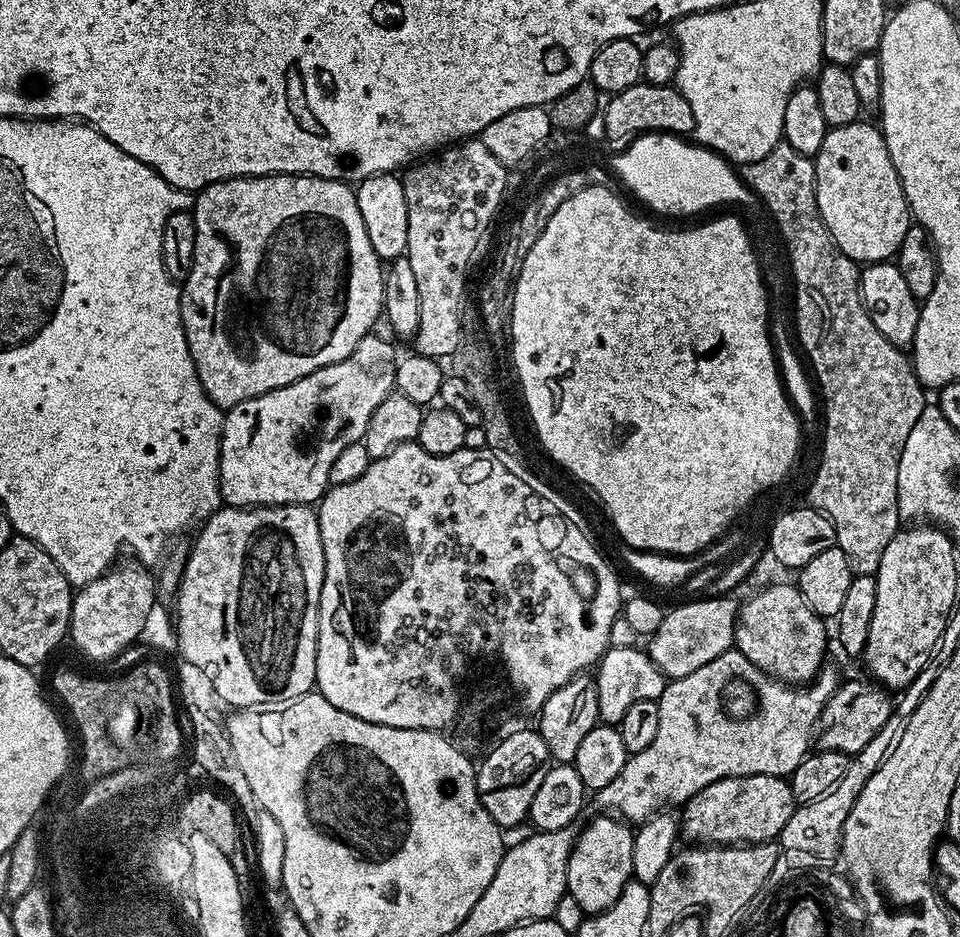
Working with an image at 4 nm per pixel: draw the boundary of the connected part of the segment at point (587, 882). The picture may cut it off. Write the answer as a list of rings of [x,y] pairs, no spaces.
[[[612,814],[596,816],[576,837],[576,845],[572,848],[570,862],[566,870],[568,879],[567,895],[582,906],[585,914],[605,912],[622,894],[622,890],[633,879],[634,835],[633,829],[623,819]]]

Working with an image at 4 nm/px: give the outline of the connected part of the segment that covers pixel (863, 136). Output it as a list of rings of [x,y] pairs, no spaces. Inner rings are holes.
[[[864,123],[829,128],[822,150],[814,157],[816,201],[832,240],[850,259],[888,262],[906,238],[910,223],[908,199],[894,170],[884,133],[875,123]]]

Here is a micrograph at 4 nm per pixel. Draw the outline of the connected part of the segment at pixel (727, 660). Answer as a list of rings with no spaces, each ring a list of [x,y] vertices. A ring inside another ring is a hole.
[[[729,650],[718,654],[718,658],[714,658],[714,662],[706,662],[706,666],[694,670],[694,674],[686,674],[686,678],[668,680],[665,683],[658,701],[658,735],[654,737],[654,742],[650,742],[650,746],[646,746],[646,750],[631,753],[626,766],[622,766],[622,774],[618,774],[618,778],[614,778],[614,782],[610,782],[610,786],[599,789],[598,796],[600,796],[601,802],[608,807],[605,809],[615,810],[625,821],[643,822],[649,820],[651,816],[657,815],[661,810],[667,809],[664,808],[667,804],[677,804],[677,806],[687,804],[690,797],[698,794],[698,790],[702,790],[722,778],[734,778],[735,776],[791,777],[792,771],[798,766],[798,762],[802,762],[813,747],[822,710],[834,694],[834,690],[841,683],[842,676],[839,676],[831,666],[821,668],[816,679],[807,686],[793,686],[785,684],[783,680],[776,680],[774,677],[766,675],[762,670],[758,670],[758,666],[754,666],[754,662],[750,662],[750,658],[746,658],[741,652]]]

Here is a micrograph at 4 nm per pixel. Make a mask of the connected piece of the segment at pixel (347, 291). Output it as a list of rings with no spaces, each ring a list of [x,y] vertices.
[[[236,176],[232,180],[220,180],[216,184],[208,184],[200,189],[194,200],[194,215],[196,217],[196,241],[194,242],[194,266],[190,270],[188,279],[183,281],[182,291],[180,293],[180,317],[184,323],[184,333],[186,342],[190,346],[190,354],[194,366],[198,370],[198,378],[202,382],[202,390],[206,390],[208,397],[220,407],[221,410],[227,410],[240,404],[244,400],[249,400],[255,396],[266,394],[275,388],[290,386],[290,382],[298,382],[298,378],[308,376],[314,370],[330,366],[334,362],[342,362],[362,342],[362,338],[373,331],[376,319],[381,319],[384,311],[384,273],[385,265],[382,263],[378,254],[374,254],[374,246],[370,246],[370,234],[366,234],[366,222],[362,222],[362,214],[358,210],[355,191],[343,180],[327,180],[321,176]]]

